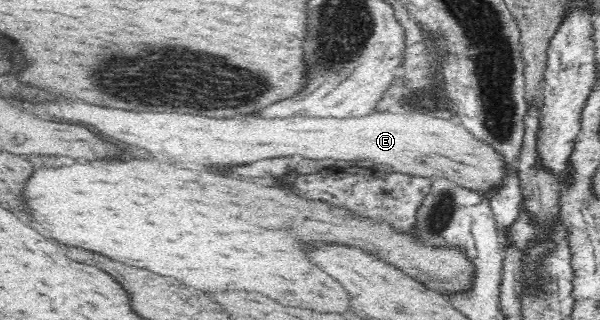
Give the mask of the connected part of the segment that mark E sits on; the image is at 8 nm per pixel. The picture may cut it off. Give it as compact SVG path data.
M38 101L38 103L28 103L26 105L30 113L38 115L38 117L46 117L46 119L52 119L52 121L66 121L66 123L78 123L78 125L86 125L90 129L96 129L96 133L112 139L112 141L118 141L118 149L122 153L118 154L118 160L122 159L124 155L126 161L128 159L159 159L163 163L167 164L189 164L189 167L196 168L196 165L201 169L209 167L211 165L244 165L244 163L254 163L254 161L260 161L260 159L272 159L272 157L290 157L290 155L298 155L302 153L302 157L306 159L314 159L315 161L320 160L334 160L335 162L339 160L344 160L351 164L368 164L372 166L377 165L391 165L394 167L396 172L408 174L408 175L420 175L426 178L433 177L445 177L447 180L453 181L454 183L460 185L460 187L465 187L466 189L473 189L474 191L481 192L483 195L491 195L491 191L496 189L498 185L502 185L502 177L506 175L504 172L504 161L502 155L499 155L492 146L484 144L484 142L476 139L472 133L468 132L466 128L458 123L452 123L448 119L438 119L438 117L430 117L430 115L414 115L408 117L406 115L400 115L400 113L391 113L386 111L386 113L376 113L376 115L364 115L364 117L348 117L348 119L338 118L338 117L286 117L286 119L264 119L256 113L250 113L250 115L238 115L238 117L230 117L230 119L216 119L216 117L204 117L204 115L188 115L188 113L148 113L148 111L122 111L122 109L110 109L110 107L98 107L98 105L88 105L88 103L60 103L60 101Z

